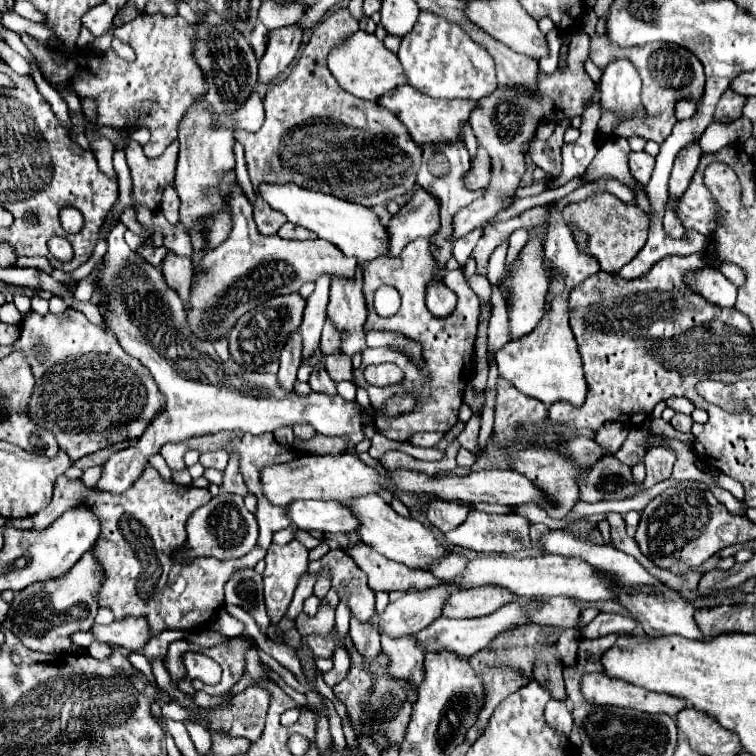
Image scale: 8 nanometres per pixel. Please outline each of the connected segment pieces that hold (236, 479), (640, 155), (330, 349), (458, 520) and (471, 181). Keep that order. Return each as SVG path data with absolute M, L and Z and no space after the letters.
M237 456L229 458L229 464L227 464L225 472L223 472L223 490L227 494L239 494L239 496L247 494L245 482L241 480L241 472L237 468Z
M631 152L629 154L629 168L631 168L631 176L641 182L641 184L647 184L651 174L653 174L653 168L655 168L655 156L647 154L647 152Z
M327 318L325 320L325 328L323 328L323 336L321 336L321 352L323 354L333 354L337 352L341 346L341 340L339 340L339 330L333 326L333 322Z
M429 502L429 506L427 506L429 524L435 526L443 534L447 534L449 530L463 524L467 514L469 514L467 508L457 506L457 504L449 504L449 502Z
M479 144L477 146L477 154L471 162L471 170L465 174L463 182L469 190L479 190L485 188L491 180L491 158L487 154L487 150Z

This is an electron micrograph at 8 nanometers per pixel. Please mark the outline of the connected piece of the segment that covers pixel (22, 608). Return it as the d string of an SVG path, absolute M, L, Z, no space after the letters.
M87 550L67 574L31 584L21 592L17 592L9 606L9 614L1 626L11 630L31 650L51 654L69 652L73 648L71 634L87 632L95 622L99 610L97 592L101 590L103 582L105 582L105 570L93 556L93 550Z

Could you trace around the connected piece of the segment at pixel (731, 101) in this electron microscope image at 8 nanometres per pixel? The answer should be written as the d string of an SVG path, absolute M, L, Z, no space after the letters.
M725 90L723 96L719 98L717 106L715 106L715 114L713 114L713 122L721 122L725 118L729 120L737 120L743 116L743 106L745 106L745 96L735 94L733 90Z

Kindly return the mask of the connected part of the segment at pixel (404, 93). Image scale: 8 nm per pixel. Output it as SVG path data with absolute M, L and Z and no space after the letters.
M397 86L391 92L387 92L385 96L377 98L377 104L391 110L407 128L407 132L411 134L411 138L417 144L425 144L425 142L441 142L441 140L457 140L461 138L459 126L463 122L467 122L469 112L475 108L473 100L437 100L431 96L425 96L421 92L417 92L415 88L405 86Z

